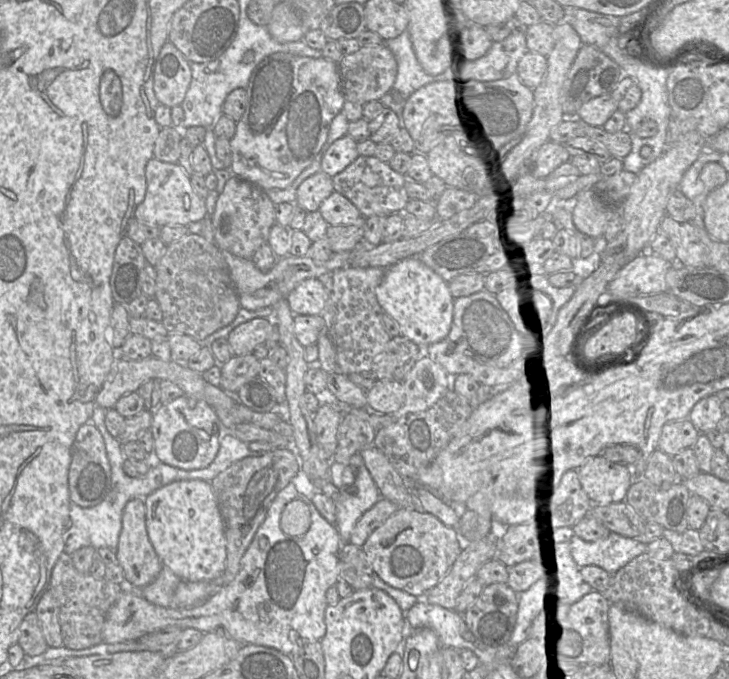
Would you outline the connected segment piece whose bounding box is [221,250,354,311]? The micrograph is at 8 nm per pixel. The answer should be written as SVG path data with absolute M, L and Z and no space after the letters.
M221 250L221 252L237 291L240 307L251 311L273 306L279 300L286 299L288 294L305 279L318 278L350 265L354 253L353 251L334 252L327 261L313 260L308 255L303 257L287 255L283 258L278 258L270 270L262 272L251 259L238 257L226 250Z

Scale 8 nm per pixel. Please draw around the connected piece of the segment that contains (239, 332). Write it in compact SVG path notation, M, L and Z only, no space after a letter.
M254 318L234 328L227 336L232 356L252 354L271 335L273 325L272 318Z

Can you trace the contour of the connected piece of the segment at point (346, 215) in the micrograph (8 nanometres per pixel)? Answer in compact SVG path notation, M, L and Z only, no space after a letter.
M334 191L328 198L326 198L319 207L318 210L329 226L339 225L353 225L362 224L364 228L364 217L358 210L358 208L349 201L346 197L340 193Z

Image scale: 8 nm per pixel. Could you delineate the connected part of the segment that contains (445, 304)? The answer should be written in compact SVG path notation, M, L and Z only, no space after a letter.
M418 257L402 259L385 269L384 276L375 290L376 298L384 313L393 318L400 328L400 335L404 336L421 349L421 357L425 348L444 339L451 328L453 319L453 301L448 282L429 266L423 263Z

